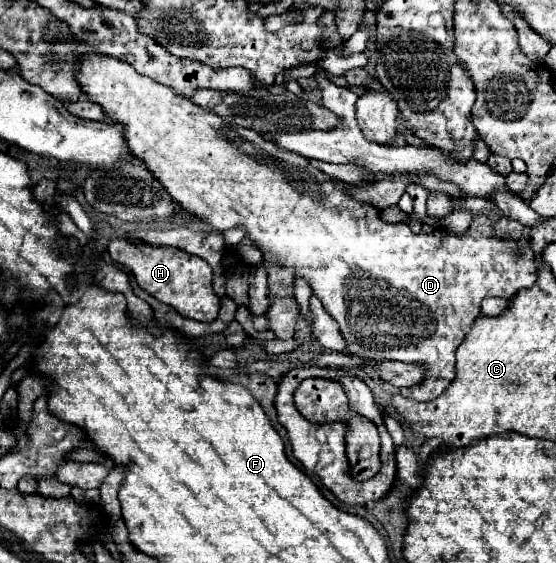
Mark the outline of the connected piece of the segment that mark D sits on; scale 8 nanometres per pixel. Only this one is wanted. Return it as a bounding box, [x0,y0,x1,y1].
[76,43,538,401]

